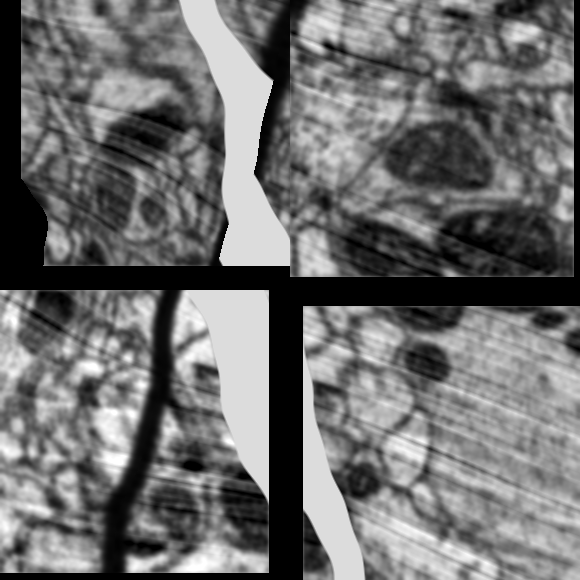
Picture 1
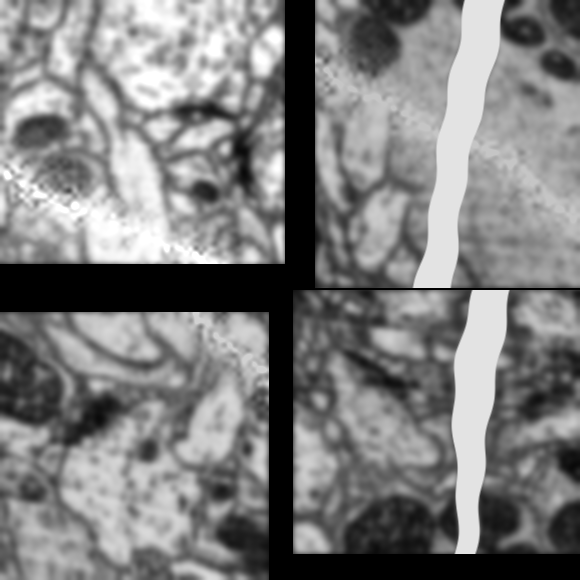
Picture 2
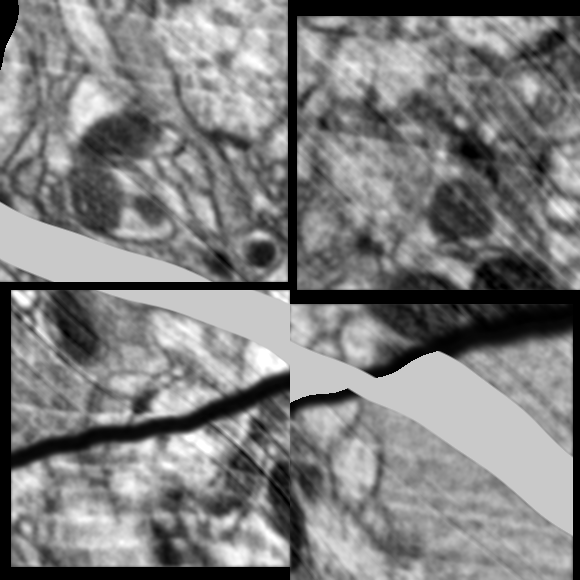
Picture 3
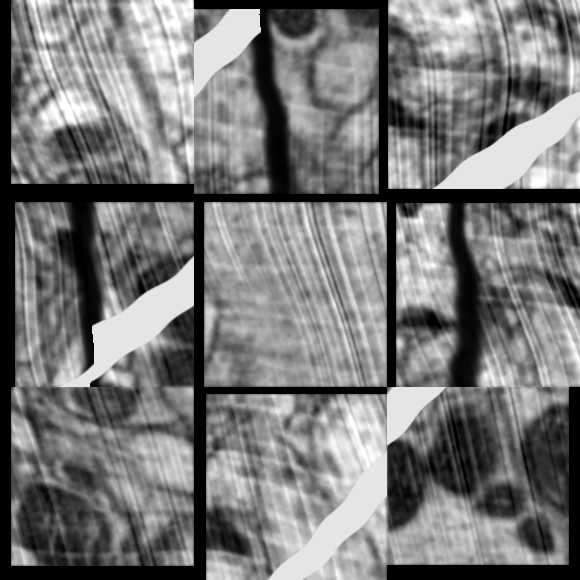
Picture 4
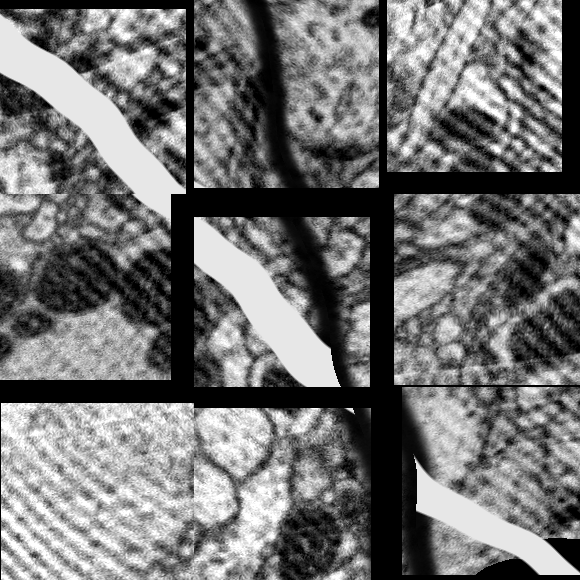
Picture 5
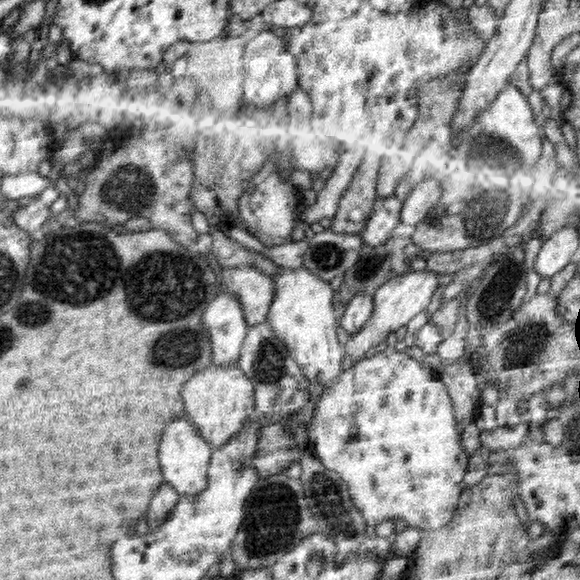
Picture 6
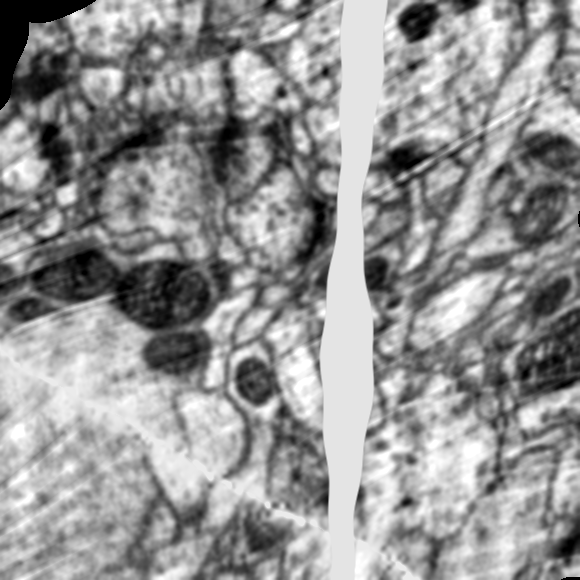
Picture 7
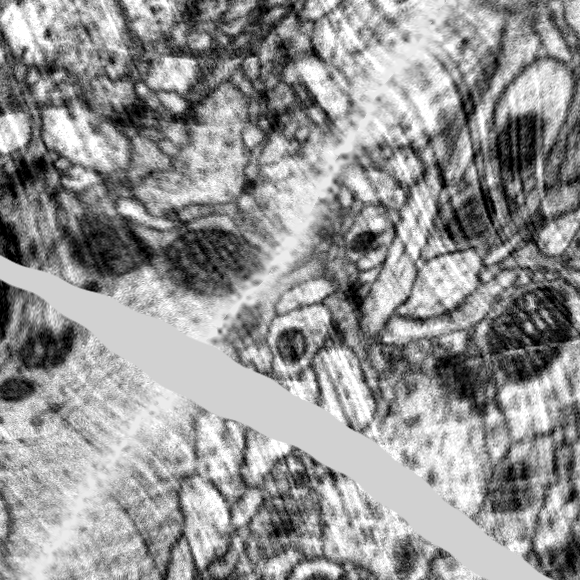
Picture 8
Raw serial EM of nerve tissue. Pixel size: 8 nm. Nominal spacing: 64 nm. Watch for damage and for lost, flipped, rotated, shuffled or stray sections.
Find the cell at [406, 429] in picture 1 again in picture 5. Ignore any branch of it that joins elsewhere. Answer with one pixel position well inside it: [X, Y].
[205, 491]

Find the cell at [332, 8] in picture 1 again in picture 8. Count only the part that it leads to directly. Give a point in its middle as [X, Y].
[330, 93]

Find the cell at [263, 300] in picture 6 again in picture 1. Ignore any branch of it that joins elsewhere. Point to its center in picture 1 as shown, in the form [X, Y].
[314, 251]

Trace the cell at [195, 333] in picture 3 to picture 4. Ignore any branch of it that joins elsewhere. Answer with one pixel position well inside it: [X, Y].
[165, 457]

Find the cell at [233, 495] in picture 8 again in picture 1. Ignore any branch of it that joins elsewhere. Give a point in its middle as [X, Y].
[384, 401]

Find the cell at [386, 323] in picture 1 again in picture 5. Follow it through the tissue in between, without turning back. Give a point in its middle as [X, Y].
[225, 343]

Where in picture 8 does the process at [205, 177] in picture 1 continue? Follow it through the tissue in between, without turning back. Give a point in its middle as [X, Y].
[405, 168]

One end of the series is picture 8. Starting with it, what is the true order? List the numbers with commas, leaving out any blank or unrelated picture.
8, 2, 4, 7, 5, 6, 3, 1

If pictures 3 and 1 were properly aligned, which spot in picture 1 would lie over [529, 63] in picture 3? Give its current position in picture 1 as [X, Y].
[506, 19]

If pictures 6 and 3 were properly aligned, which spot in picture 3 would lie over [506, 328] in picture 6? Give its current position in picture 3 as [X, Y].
[65, 364]

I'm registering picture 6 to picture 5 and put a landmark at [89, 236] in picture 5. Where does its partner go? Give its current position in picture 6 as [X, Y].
[91, 226]

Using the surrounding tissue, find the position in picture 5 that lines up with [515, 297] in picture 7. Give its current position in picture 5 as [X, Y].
[487, 279]

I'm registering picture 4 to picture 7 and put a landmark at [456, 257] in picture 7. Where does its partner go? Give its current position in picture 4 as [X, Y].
[187, 416]

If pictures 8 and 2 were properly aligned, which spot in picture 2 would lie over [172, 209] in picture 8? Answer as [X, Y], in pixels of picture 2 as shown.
[424, 475]

